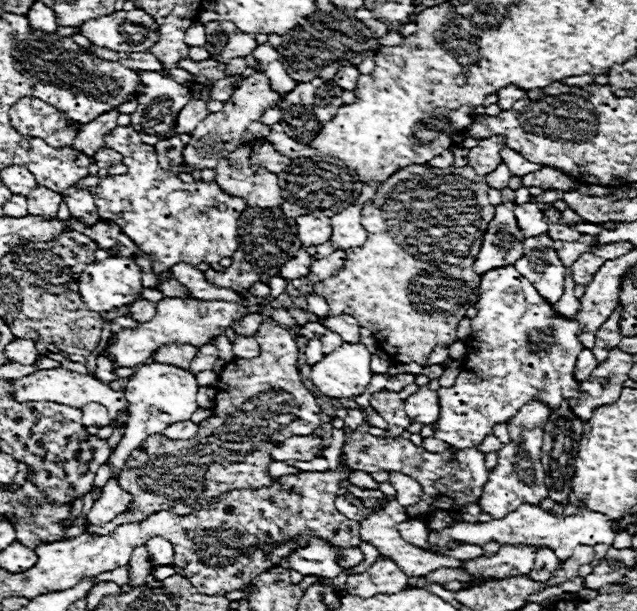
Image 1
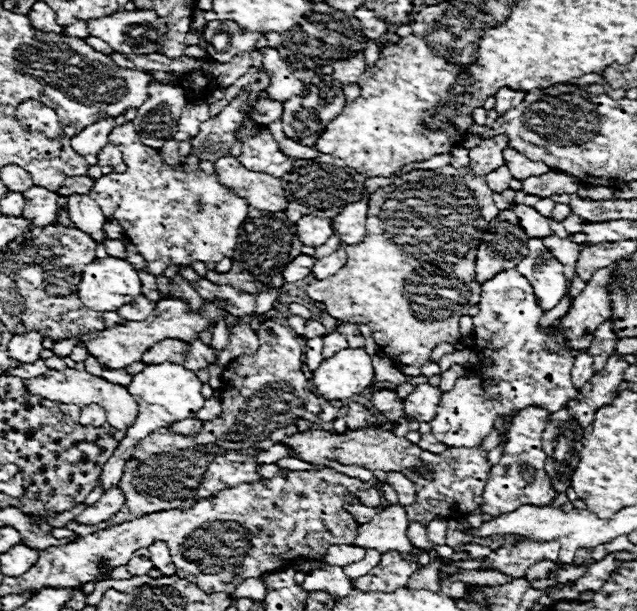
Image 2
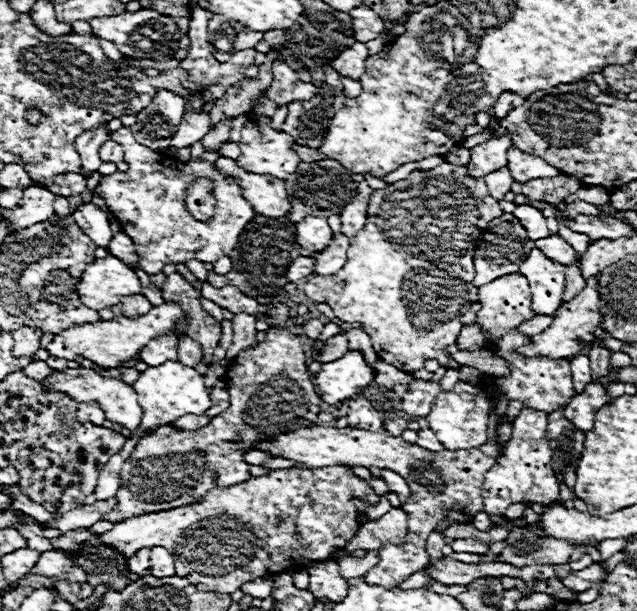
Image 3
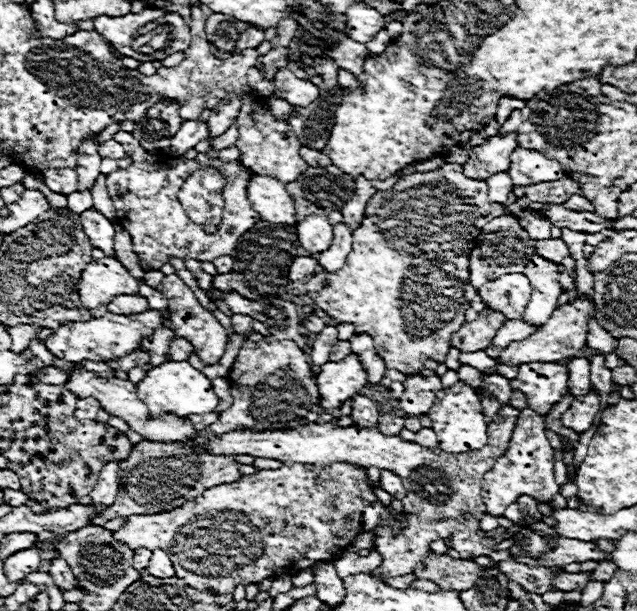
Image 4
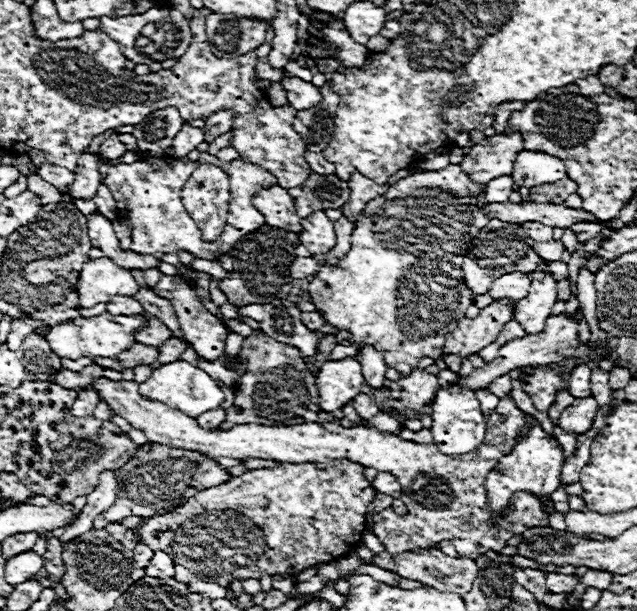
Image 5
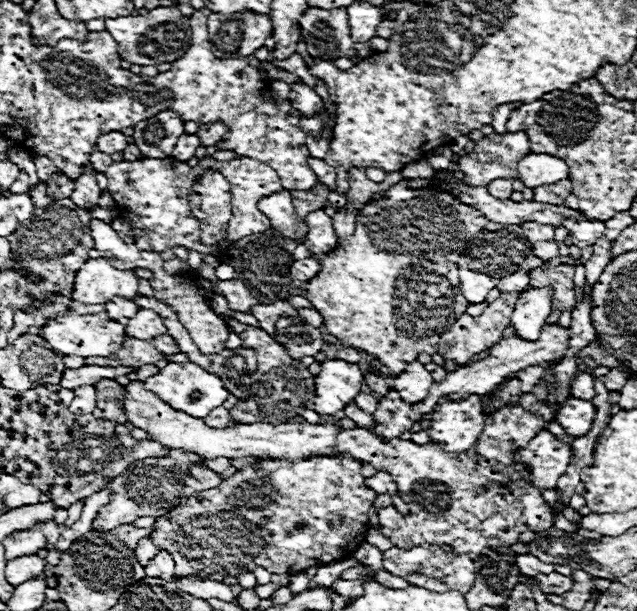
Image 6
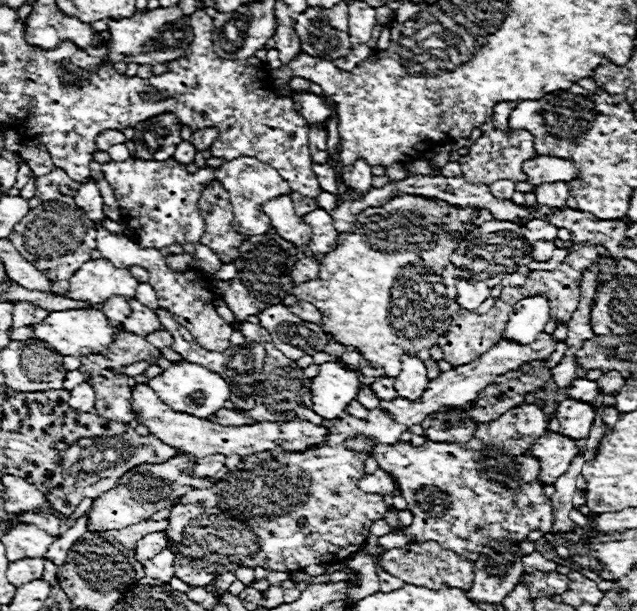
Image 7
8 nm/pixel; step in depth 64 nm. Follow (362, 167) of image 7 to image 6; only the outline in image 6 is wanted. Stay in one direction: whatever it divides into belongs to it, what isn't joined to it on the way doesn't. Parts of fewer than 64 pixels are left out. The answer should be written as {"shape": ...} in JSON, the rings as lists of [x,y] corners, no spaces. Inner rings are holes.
{"shape":[[[354,168],[348,172],[348,204],[356,210],[362,210],[366,202],[370,202],[378,192],[387,191],[394,184],[403,179],[400,171],[387,174],[383,182],[372,182],[366,178],[366,172],[362,168]]]}

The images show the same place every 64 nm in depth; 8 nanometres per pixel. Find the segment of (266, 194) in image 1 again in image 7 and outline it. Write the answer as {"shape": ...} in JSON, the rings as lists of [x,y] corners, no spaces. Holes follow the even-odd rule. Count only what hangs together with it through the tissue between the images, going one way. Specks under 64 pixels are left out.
{"shape":[[[288,194],[272,198],[268,202],[262,204],[262,210],[270,216],[272,220],[272,228],[288,242],[292,242],[296,246],[298,252],[302,252],[306,248],[306,244],[310,242],[310,226],[294,212],[292,200]]]}

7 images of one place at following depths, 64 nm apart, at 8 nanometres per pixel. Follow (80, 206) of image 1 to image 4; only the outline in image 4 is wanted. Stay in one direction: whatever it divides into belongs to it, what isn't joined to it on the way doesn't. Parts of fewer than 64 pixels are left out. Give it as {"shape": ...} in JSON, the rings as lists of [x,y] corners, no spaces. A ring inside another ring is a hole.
{"shape":[[[90,208],[80,214],[80,222],[94,248],[100,248],[104,254],[114,254],[114,226],[104,214]]]}

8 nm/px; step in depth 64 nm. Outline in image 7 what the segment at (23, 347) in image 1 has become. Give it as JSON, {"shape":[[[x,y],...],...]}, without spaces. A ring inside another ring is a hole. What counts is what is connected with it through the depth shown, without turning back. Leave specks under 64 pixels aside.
{"shape":[[[16,302],[14,304],[14,322],[12,328],[20,328],[20,326],[34,326],[38,322],[42,322],[46,318],[46,310],[40,306],[34,306],[30,302]]]}

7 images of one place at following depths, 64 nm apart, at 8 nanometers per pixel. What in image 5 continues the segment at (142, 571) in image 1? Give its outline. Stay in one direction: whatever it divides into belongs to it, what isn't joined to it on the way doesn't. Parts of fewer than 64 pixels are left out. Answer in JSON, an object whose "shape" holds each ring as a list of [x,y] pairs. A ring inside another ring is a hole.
{"shape":[[[138,544],[138,546],[134,548],[134,560],[136,560],[136,564],[138,564],[140,568],[146,568],[148,562],[152,560],[152,556],[154,556],[154,552],[152,552],[150,548],[146,548],[146,544]]]}

